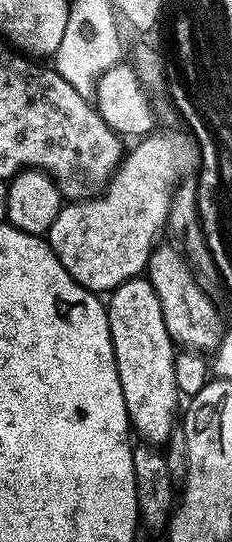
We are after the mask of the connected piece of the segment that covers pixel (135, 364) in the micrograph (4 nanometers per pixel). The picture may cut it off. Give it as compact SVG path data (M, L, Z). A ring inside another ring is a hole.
M146 277L131 278L128 282L122 282L116 290L110 291L106 308L107 319L111 325L111 339L115 349L115 363L121 380L121 392L125 396L125 408L130 429L134 433L136 430L143 437L140 439L144 443L162 447L170 439L172 430L176 429L177 415L181 410L181 402L179 406L181 395L177 388L177 376L175 375L177 347L165 328L157 292Z

